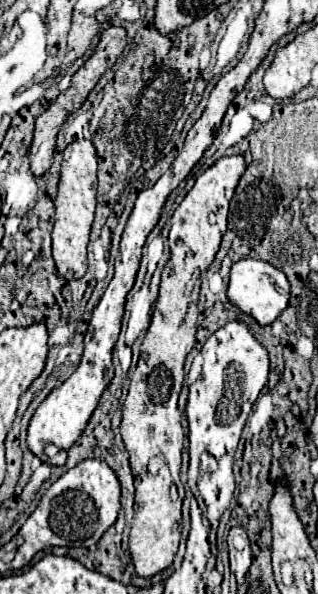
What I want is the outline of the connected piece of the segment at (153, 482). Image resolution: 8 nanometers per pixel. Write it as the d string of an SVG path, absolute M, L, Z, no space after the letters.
M227 156L207 168L171 216L169 248L171 258L161 274L159 298L151 326L141 344L137 370L131 378L123 404L121 438L129 452L135 476L135 518L129 532L129 552L137 576L151 578L173 564L181 536L181 498L177 496L183 426L177 412L177 398L183 382L183 364L195 346L197 298L201 274L211 266L221 236L227 228L227 210L239 178L245 172L243 156Z

